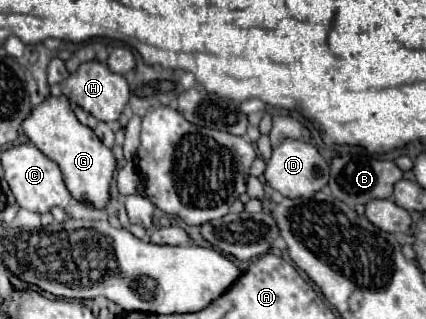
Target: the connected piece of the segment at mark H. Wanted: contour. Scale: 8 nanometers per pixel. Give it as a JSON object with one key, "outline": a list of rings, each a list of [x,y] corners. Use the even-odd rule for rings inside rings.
{"outline":[[[85,62],[77,68],[77,72],[73,76],[69,76],[67,80],[63,80],[59,84],[61,94],[71,102],[75,102],[75,106],[83,108],[85,112],[93,114],[99,122],[113,122],[119,118],[123,106],[129,102],[129,86],[127,80],[123,76],[117,76],[113,72],[109,72],[109,68],[105,68],[105,64],[101,62]]]}

